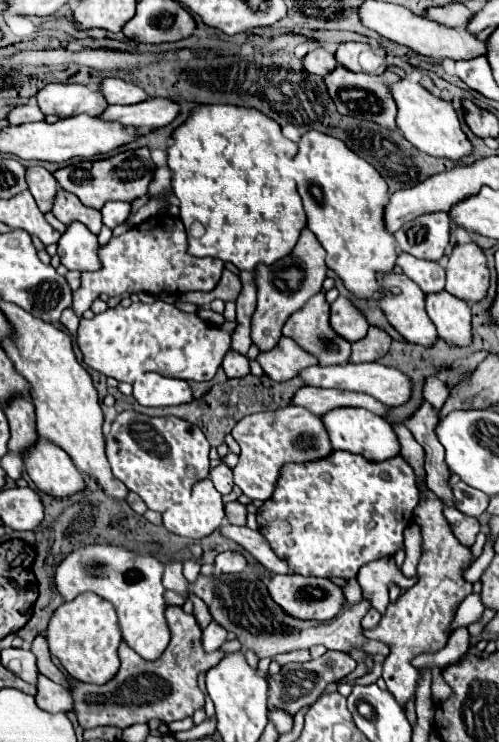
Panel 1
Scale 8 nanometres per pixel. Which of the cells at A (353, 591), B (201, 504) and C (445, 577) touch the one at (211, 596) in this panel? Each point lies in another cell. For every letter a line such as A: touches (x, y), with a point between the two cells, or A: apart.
A: touches (356, 603)
B: apart
C: touches (377, 640)

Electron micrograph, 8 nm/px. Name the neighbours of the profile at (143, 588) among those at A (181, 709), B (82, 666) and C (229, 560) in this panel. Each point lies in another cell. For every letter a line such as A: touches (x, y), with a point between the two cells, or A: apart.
A: touches (165, 647)
B: touches (104, 599)
C: apart

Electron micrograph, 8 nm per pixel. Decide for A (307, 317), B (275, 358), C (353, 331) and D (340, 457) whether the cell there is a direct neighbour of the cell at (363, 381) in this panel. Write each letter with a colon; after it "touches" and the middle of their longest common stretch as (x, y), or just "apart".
A: touches (332, 364)
B: touches (305, 367)
C: apart
D: apart

